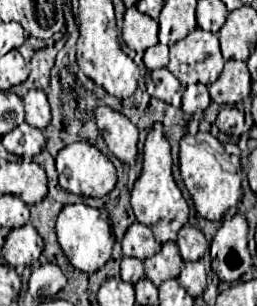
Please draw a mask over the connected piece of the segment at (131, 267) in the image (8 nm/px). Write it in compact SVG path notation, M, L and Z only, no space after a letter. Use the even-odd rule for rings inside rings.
M123 258L121 262L121 278L129 284L135 284L139 280L145 278L145 272L143 272L143 260L139 258Z

